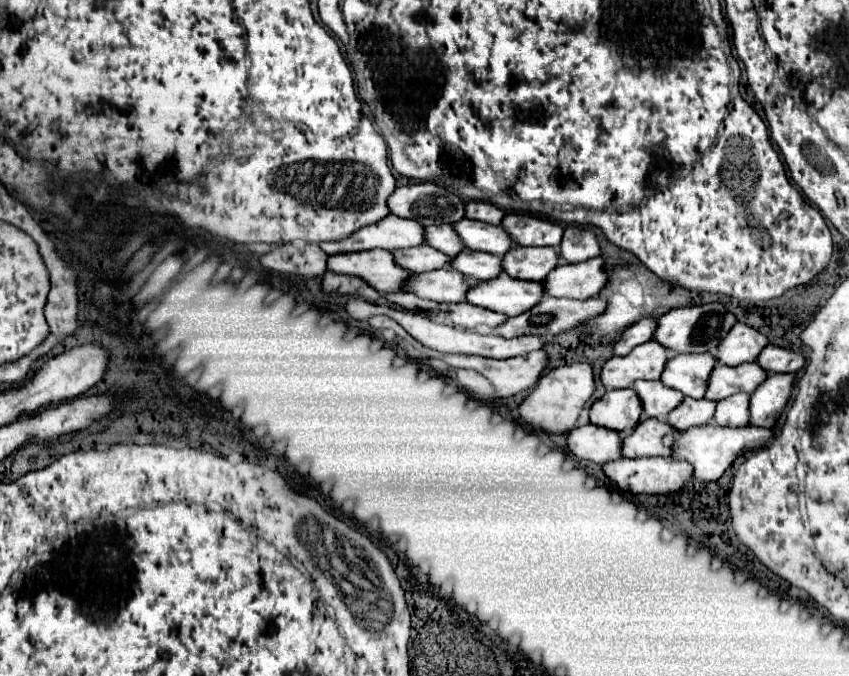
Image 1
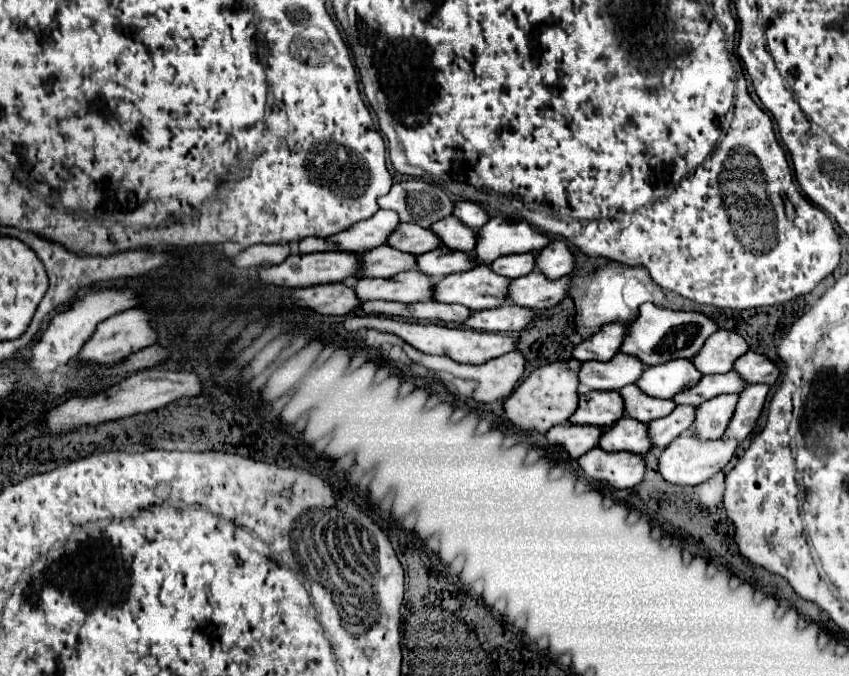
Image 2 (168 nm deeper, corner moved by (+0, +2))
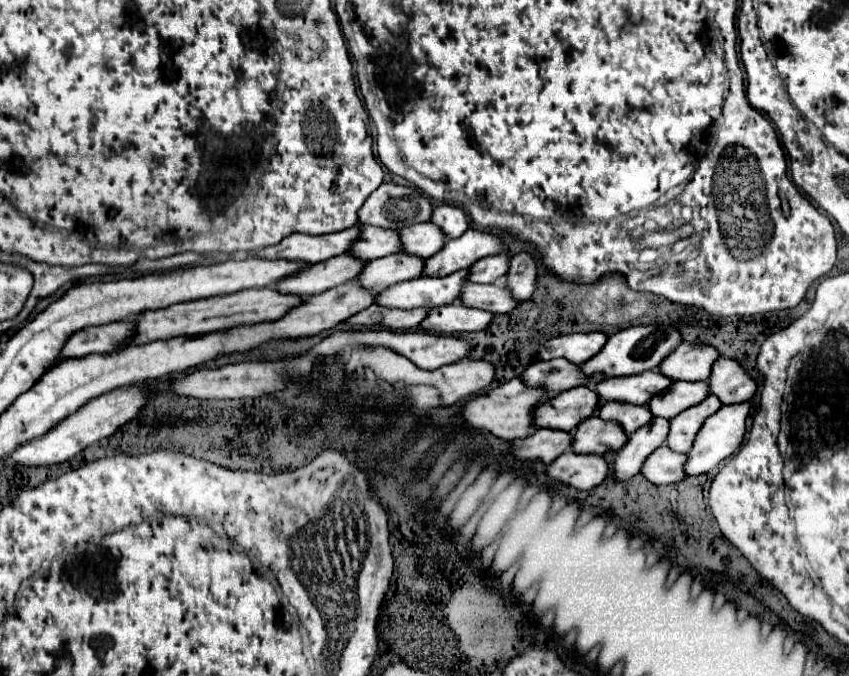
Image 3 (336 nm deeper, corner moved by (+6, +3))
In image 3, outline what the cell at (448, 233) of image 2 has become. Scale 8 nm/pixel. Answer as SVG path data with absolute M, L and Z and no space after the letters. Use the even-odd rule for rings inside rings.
M432 221L404 227L400 229L400 237L406 253L414 253L424 259L436 255L446 243L444 231L440 231L440 227L436 227Z

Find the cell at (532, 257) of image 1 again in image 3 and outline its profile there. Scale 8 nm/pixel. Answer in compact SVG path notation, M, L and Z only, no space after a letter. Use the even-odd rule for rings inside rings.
M506 253L484 257L472 265L468 281L472 281L472 283L496 283L496 279L500 279L508 273L508 267L510 267L510 259Z

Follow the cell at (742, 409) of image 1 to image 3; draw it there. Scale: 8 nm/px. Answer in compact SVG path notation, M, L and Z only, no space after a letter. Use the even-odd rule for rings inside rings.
M708 395L702 403L688 407L674 419L670 419L670 433L668 433L668 447L678 453L690 453L692 443L696 439L696 433L704 425L704 421L722 407L720 399L716 395Z

